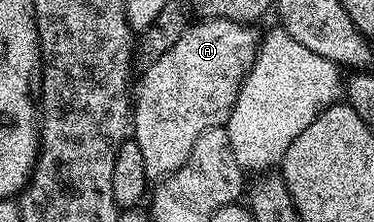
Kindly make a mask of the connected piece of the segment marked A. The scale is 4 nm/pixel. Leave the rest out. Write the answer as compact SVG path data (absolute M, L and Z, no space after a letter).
M203 18L198 22L200 24L192 23L187 27L185 34L181 34L181 38L175 45L169 46L165 54L154 57L148 63L151 65L144 70L140 80L138 77L137 87L133 92L133 139L137 146L141 146L145 174L151 182L162 182L178 168L182 168L189 154L193 154L197 138L201 138L205 130L226 125L243 80L255 60L257 35L255 36L254 27L214 18Z

